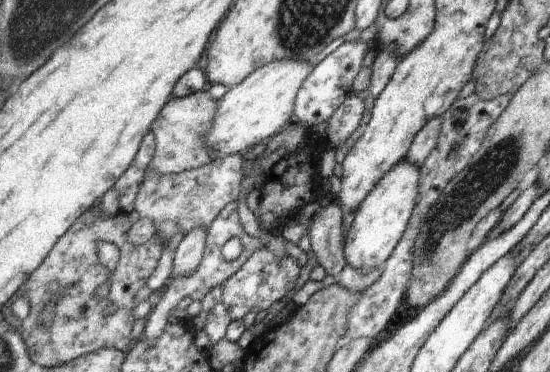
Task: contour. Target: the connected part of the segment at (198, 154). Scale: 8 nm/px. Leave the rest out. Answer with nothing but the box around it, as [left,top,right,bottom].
[147,88,218,174]

